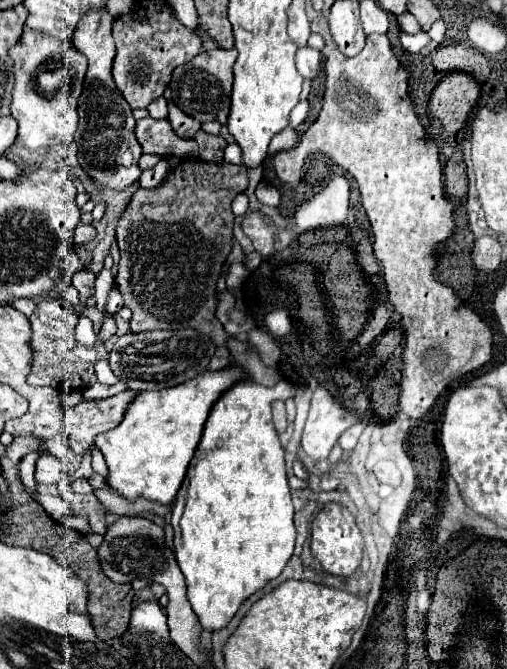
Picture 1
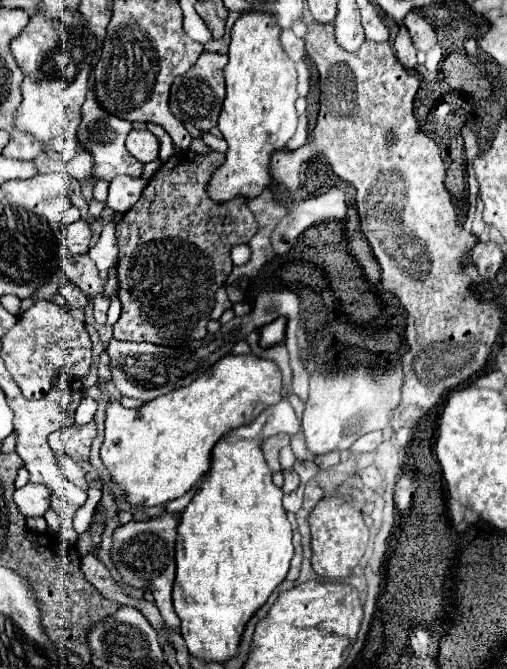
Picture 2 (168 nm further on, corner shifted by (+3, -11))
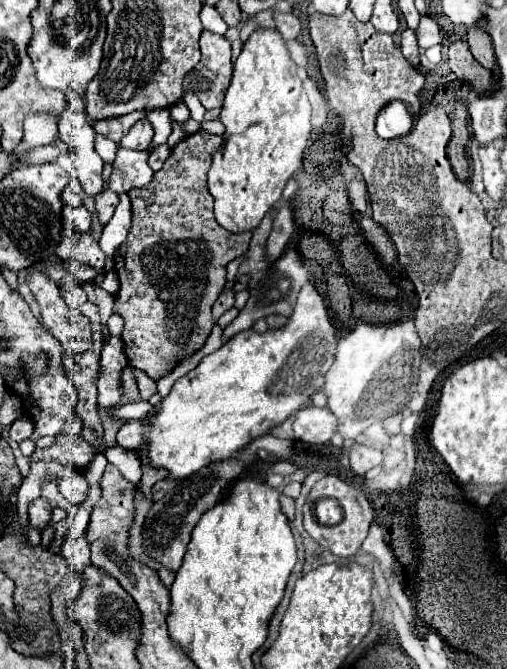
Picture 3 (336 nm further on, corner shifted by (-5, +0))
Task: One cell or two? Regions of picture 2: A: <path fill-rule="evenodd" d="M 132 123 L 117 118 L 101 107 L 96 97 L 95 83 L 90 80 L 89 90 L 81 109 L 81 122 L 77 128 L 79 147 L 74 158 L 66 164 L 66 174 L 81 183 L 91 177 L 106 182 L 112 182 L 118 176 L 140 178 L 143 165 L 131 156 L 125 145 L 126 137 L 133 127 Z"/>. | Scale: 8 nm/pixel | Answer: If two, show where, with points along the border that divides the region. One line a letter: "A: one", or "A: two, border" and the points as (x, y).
A: two, border (79, 147), (83, 147), (92, 158), (92, 176)

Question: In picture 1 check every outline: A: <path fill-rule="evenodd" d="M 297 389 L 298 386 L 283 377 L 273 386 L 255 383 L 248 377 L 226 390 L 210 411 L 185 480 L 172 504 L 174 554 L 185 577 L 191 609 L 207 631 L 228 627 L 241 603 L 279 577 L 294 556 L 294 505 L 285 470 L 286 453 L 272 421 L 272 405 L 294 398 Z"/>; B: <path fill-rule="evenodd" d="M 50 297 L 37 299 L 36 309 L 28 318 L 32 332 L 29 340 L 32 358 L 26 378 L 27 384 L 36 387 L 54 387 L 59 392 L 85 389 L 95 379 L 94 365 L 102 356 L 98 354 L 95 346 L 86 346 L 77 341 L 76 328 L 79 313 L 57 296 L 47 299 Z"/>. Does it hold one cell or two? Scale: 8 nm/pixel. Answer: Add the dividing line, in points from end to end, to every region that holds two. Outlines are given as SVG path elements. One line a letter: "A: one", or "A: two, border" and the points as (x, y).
A: one
B: one

